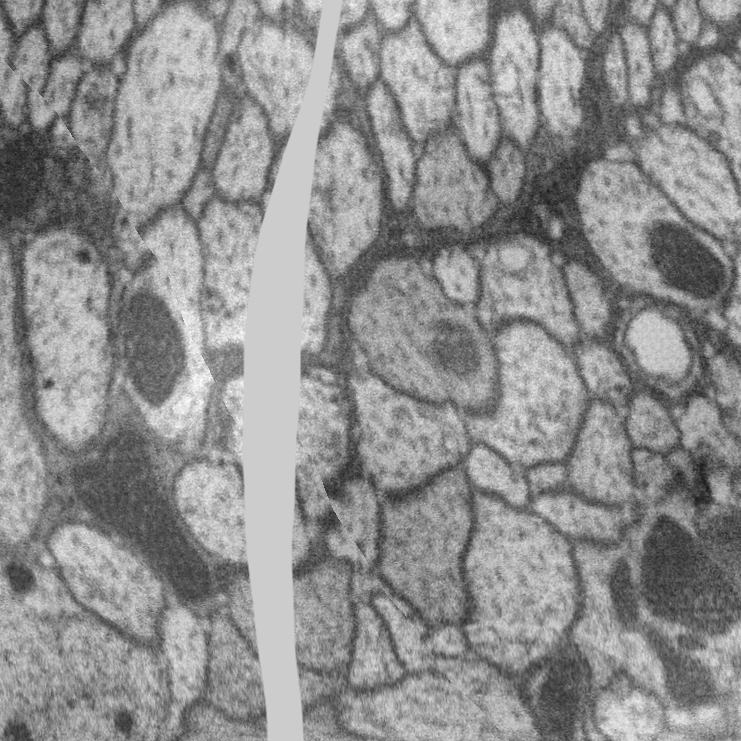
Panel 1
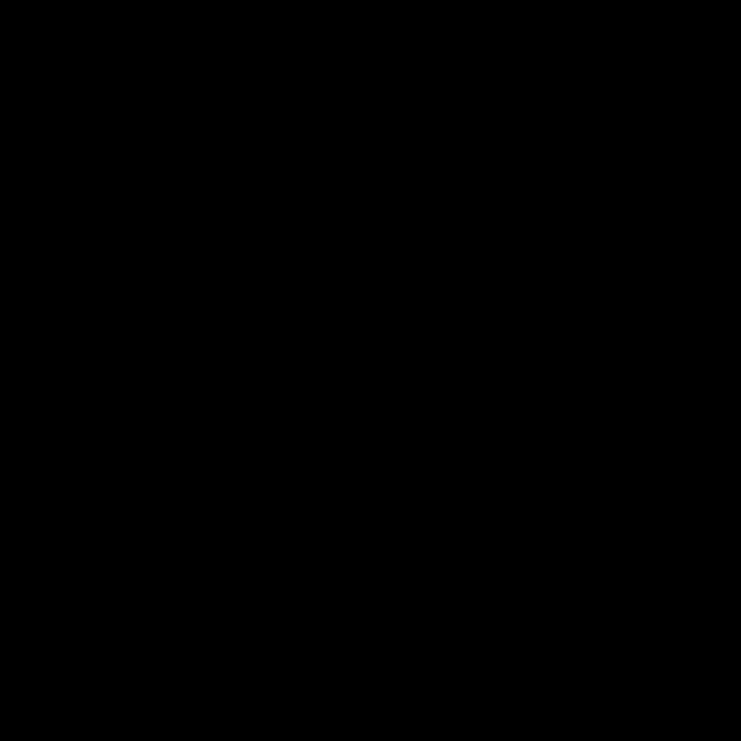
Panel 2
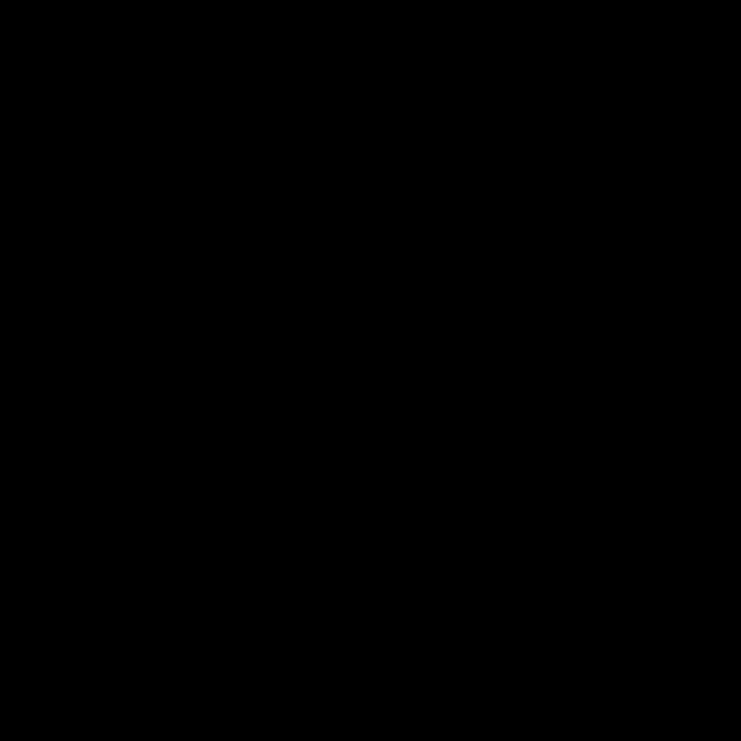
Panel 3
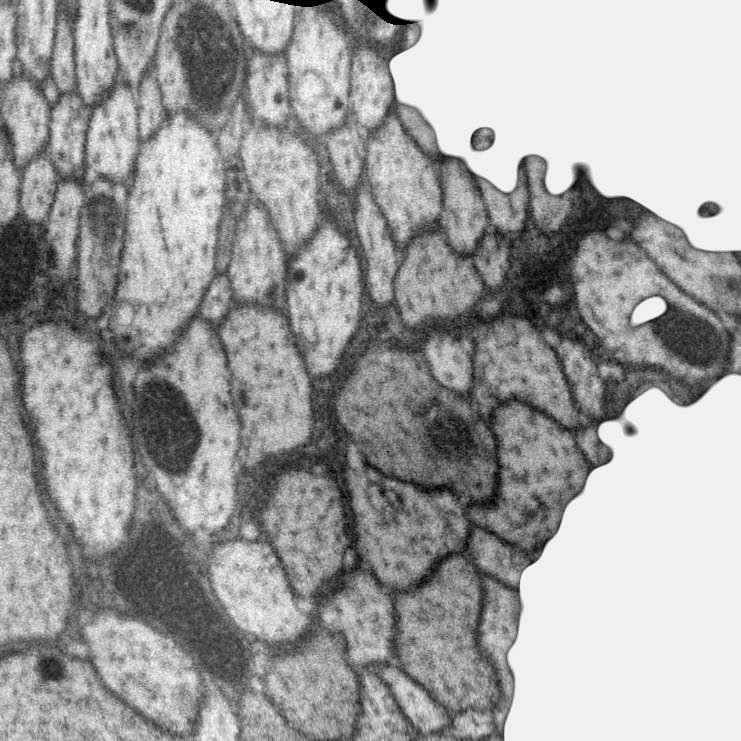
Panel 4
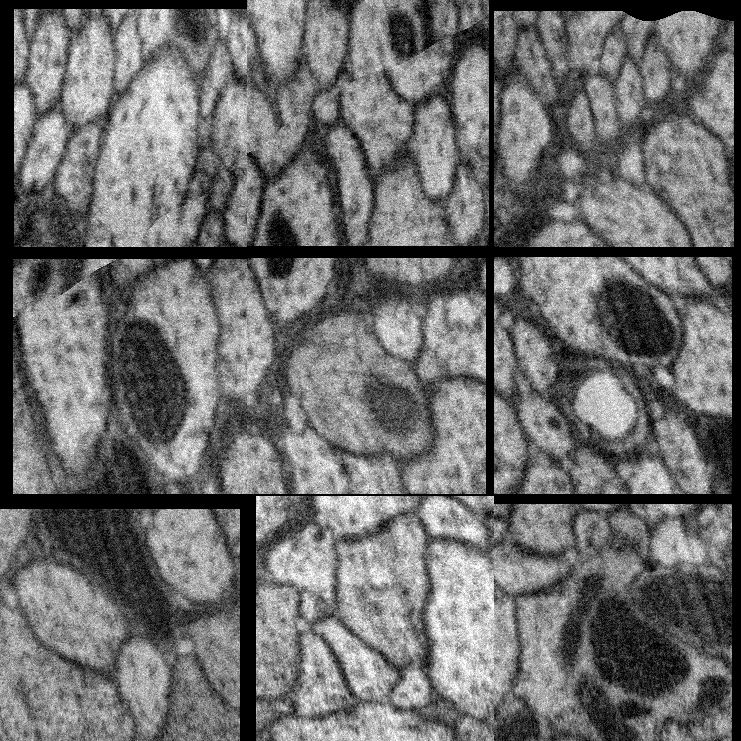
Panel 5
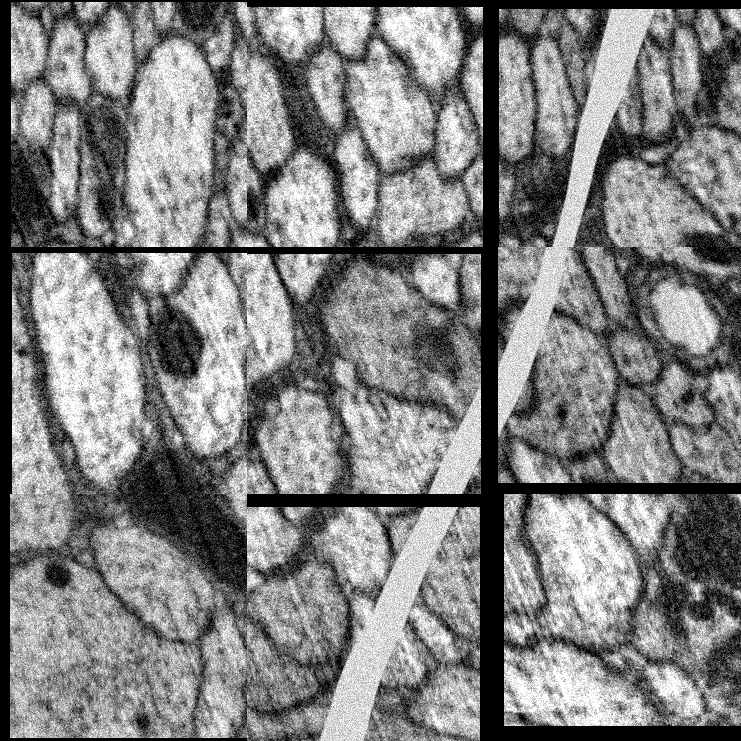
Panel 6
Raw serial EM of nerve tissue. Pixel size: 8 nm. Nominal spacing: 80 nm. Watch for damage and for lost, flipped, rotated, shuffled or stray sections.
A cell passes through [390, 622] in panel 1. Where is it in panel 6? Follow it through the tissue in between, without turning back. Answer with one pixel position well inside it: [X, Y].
[448, 647]

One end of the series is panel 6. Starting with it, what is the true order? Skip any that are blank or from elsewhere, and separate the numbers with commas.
6, 4, 1, 5

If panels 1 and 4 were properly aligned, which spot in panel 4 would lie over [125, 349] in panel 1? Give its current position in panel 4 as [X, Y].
[139, 426]

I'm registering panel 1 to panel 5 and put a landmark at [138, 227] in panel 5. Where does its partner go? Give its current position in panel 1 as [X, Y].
[157, 148]

